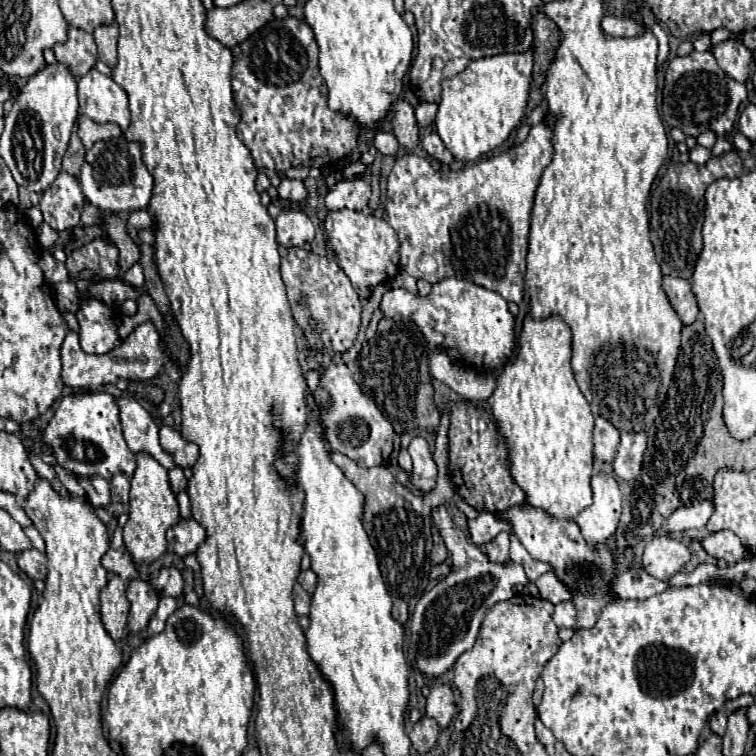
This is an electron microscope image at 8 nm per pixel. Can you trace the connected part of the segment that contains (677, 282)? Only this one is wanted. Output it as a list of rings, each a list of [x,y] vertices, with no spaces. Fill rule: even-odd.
[[[665,276],[663,278],[663,290],[671,302],[671,306],[675,308],[675,312],[679,314],[683,324],[693,324],[697,318],[697,300],[691,292],[691,284],[683,278],[673,278],[673,276]]]

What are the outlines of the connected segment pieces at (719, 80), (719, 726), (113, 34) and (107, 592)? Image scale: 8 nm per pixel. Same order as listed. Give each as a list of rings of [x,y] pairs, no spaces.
[[[691,52],[685,58],[673,58],[665,70],[663,88],[663,116],[673,128],[683,130],[685,136],[699,136],[713,130],[717,136],[729,136],[735,128],[741,102],[747,100],[745,84],[729,78],[715,62],[711,52]]]
[[[725,710],[715,712],[715,714],[711,716],[711,720],[709,720],[709,726],[711,726],[711,730],[713,730],[715,734],[723,736],[725,730],[727,730],[727,714],[725,714]]]
[[[117,24],[111,26],[99,26],[95,30],[95,42],[99,48],[99,60],[105,62],[109,68],[115,68],[117,64]]]
[[[113,576],[107,586],[101,590],[101,620],[105,624],[105,630],[111,634],[113,640],[121,640],[125,636],[127,628],[127,616],[129,616],[129,600],[125,596],[127,584]]]

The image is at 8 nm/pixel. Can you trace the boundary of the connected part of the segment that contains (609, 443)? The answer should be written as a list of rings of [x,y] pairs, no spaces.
[[[597,416],[595,418],[595,430],[593,430],[593,454],[597,460],[611,464],[613,456],[617,452],[617,444],[619,444],[619,430],[605,418]]]

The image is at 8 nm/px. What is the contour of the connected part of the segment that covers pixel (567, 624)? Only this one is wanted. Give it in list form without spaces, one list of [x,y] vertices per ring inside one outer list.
[[[561,602],[555,606],[555,612],[553,612],[553,622],[559,626],[559,628],[575,628],[575,622],[577,622],[577,610],[571,602]]]

